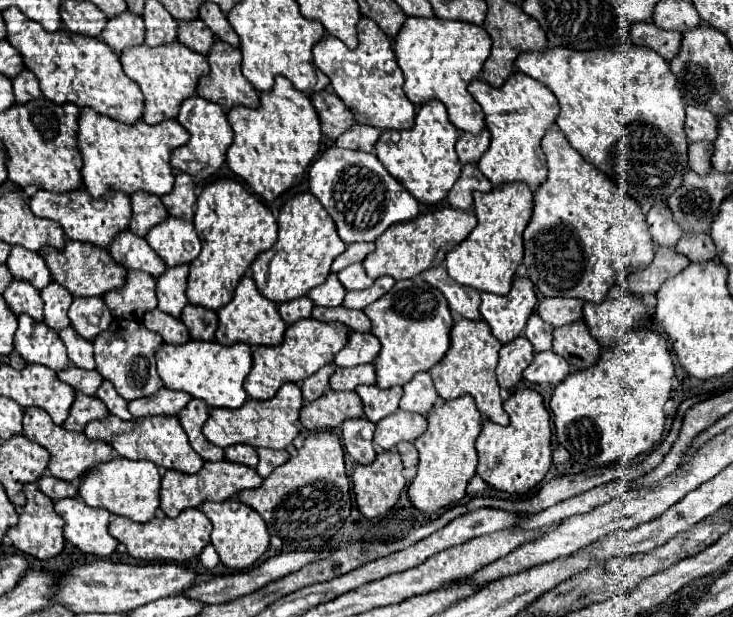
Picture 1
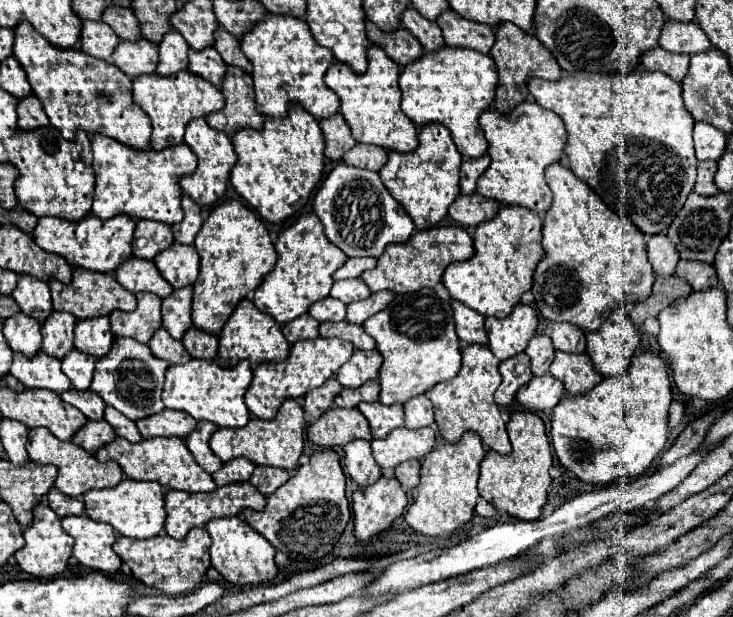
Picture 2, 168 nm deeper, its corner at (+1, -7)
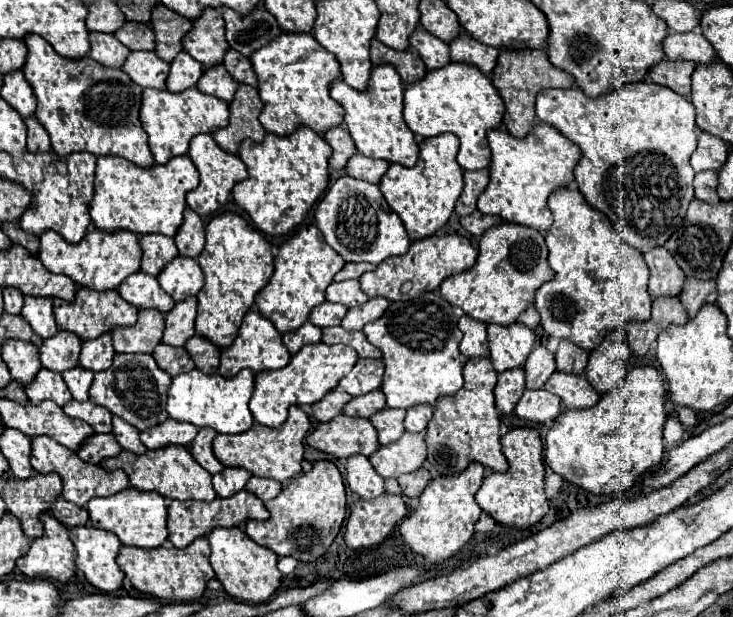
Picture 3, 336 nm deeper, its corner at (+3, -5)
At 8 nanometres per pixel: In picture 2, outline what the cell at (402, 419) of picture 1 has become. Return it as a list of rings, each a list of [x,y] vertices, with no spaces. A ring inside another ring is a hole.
[[[406,426],[394,428],[386,438],[372,440],[372,452],[380,468],[396,468],[408,458],[424,458],[436,444],[432,428],[410,430]]]

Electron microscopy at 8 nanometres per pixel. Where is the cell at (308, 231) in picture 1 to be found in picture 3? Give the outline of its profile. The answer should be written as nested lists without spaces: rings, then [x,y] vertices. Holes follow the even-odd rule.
[[[300,226],[298,232],[278,250],[278,256],[274,258],[274,274],[268,282],[268,286],[256,296],[256,308],[258,312],[268,318],[280,334],[294,332],[300,328],[314,306],[326,302],[324,290],[332,284],[332,278],[336,272],[342,270],[346,262],[342,256],[338,256],[318,232],[316,226]]]

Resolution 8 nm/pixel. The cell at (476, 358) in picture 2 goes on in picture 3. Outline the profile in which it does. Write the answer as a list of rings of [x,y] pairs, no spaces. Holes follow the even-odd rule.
[[[488,358],[466,360],[464,364],[464,386],[446,400],[440,400],[434,406],[434,416],[426,428],[426,446],[428,462],[438,474],[454,476],[468,468],[470,462],[478,462],[494,472],[506,472],[508,462],[500,446],[500,414],[494,404],[494,384],[496,370]]]

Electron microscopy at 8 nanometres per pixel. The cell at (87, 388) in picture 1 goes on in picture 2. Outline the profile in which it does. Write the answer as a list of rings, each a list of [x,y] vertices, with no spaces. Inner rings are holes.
[[[66,390],[64,394],[60,394],[60,398],[72,406],[76,406],[86,418],[90,420],[100,420],[104,416],[104,400],[92,392],[92,390]]]

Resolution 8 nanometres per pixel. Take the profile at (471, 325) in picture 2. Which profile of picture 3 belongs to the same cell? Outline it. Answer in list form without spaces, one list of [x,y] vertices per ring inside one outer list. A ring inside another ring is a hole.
[[[462,316],[458,322],[464,338],[460,342],[460,352],[466,358],[488,358],[488,338],[486,326],[482,322],[472,320],[470,316]]]

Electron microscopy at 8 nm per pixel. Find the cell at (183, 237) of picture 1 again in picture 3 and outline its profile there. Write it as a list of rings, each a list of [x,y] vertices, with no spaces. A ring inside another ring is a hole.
[[[178,256],[164,268],[164,272],[160,272],[158,282],[164,292],[168,292],[176,302],[182,302],[202,290],[204,274],[194,258]]]

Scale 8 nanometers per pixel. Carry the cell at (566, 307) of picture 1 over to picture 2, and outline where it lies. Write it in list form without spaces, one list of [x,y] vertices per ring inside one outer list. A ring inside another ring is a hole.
[[[554,322],[550,324],[550,338],[556,350],[562,352],[586,352],[586,336],[584,332],[570,322]]]

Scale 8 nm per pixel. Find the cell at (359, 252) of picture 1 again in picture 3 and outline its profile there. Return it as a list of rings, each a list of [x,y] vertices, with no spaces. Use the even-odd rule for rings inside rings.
[[[362,262],[362,264],[346,264],[336,276],[334,276],[334,280],[336,282],[342,282],[342,280],[350,280],[350,278],[360,278],[364,272],[370,272],[370,270],[374,270],[376,266],[374,264],[366,264],[366,262]]]

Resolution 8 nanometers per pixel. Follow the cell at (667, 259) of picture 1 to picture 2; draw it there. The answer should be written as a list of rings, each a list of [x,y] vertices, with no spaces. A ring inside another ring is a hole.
[[[670,274],[670,276],[666,276],[666,278],[658,276],[658,278],[654,280],[652,294],[650,294],[646,300],[634,304],[634,308],[630,310],[632,322],[634,322],[636,326],[642,326],[642,322],[644,322],[646,318],[658,316],[658,312],[660,312],[664,306],[668,306],[672,300],[676,300],[676,298],[680,298],[680,296],[688,296],[690,290],[692,290],[692,288],[688,286],[688,282],[686,282],[684,278],[678,278],[676,274]]]

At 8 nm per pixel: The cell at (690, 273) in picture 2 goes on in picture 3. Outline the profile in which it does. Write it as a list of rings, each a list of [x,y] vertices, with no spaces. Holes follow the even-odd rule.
[[[686,278],[680,302],[686,308],[688,318],[694,318],[704,304],[714,304],[716,302],[716,282],[714,280],[702,282],[702,280]]]

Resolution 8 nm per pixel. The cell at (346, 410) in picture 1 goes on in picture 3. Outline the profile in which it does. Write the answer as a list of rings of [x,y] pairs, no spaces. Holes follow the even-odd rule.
[[[344,414],[326,424],[318,424],[316,430],[306,438],[306,442],[308,446],[336,458],[350,458],[354,454],[370,456],[380,446],[370,420],[354,420]]]

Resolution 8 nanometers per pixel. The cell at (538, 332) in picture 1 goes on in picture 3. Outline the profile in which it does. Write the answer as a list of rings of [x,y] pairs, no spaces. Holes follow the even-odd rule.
[[[536,346],[526,364],[524,364],[524,372],[526,372],[526,388],[528,390],[538,390],[544,386],[544,382],[554,374],[556,370],[556,362],[554,356],[544,348],[544,346]]]

